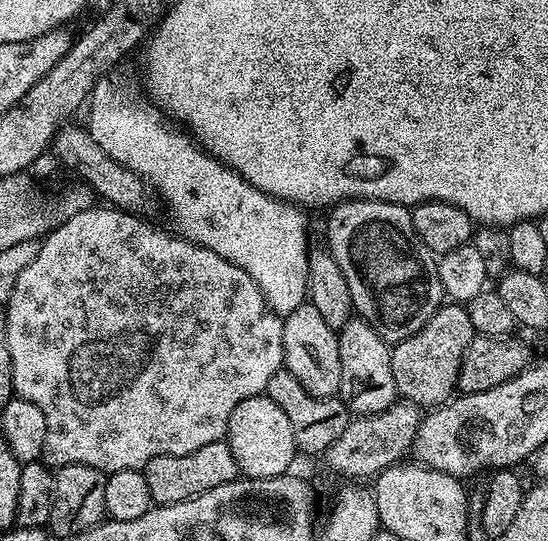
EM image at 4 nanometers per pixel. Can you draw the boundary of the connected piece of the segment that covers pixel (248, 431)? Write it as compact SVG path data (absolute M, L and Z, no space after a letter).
M267 395L242 399L234 407L234 415L230 415L227 443L234 455L237 470L245 478L266 479L267 477L282 477L289 472L292 460L298 457L294 427L290 427L290 419L274 399Z

